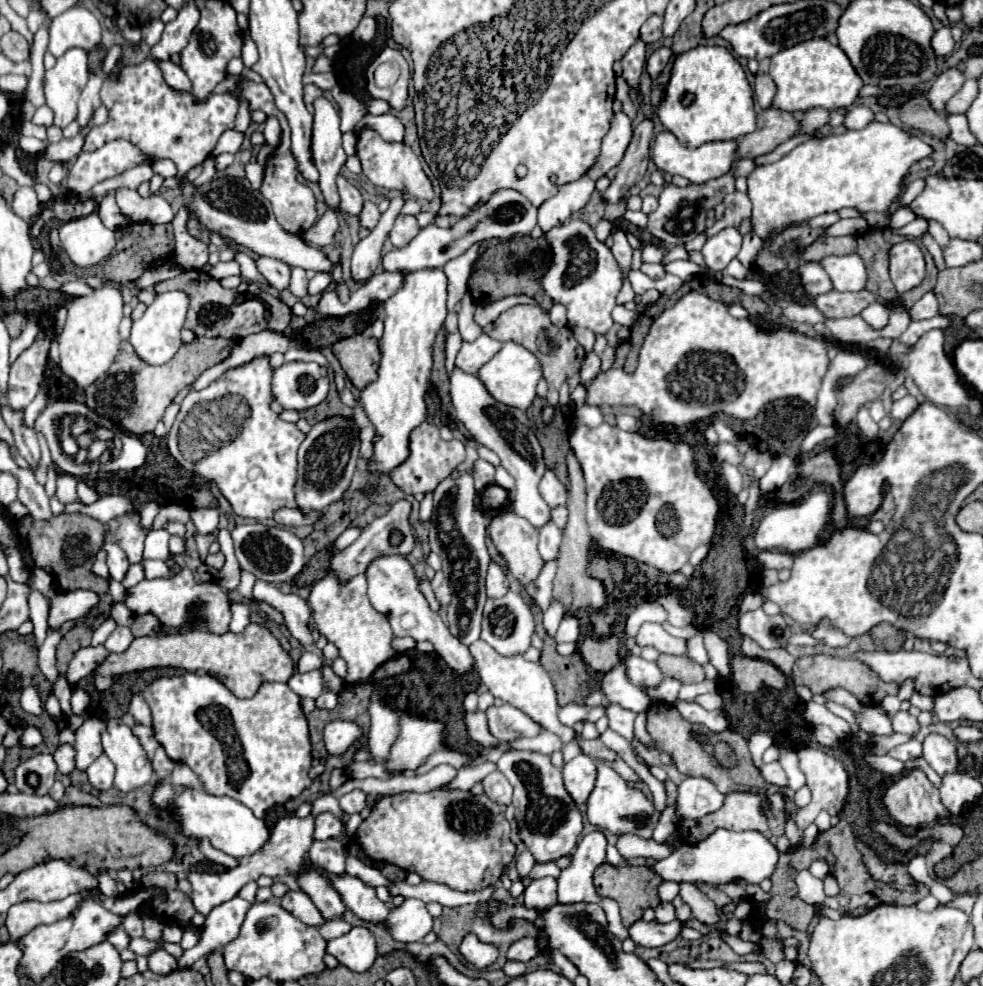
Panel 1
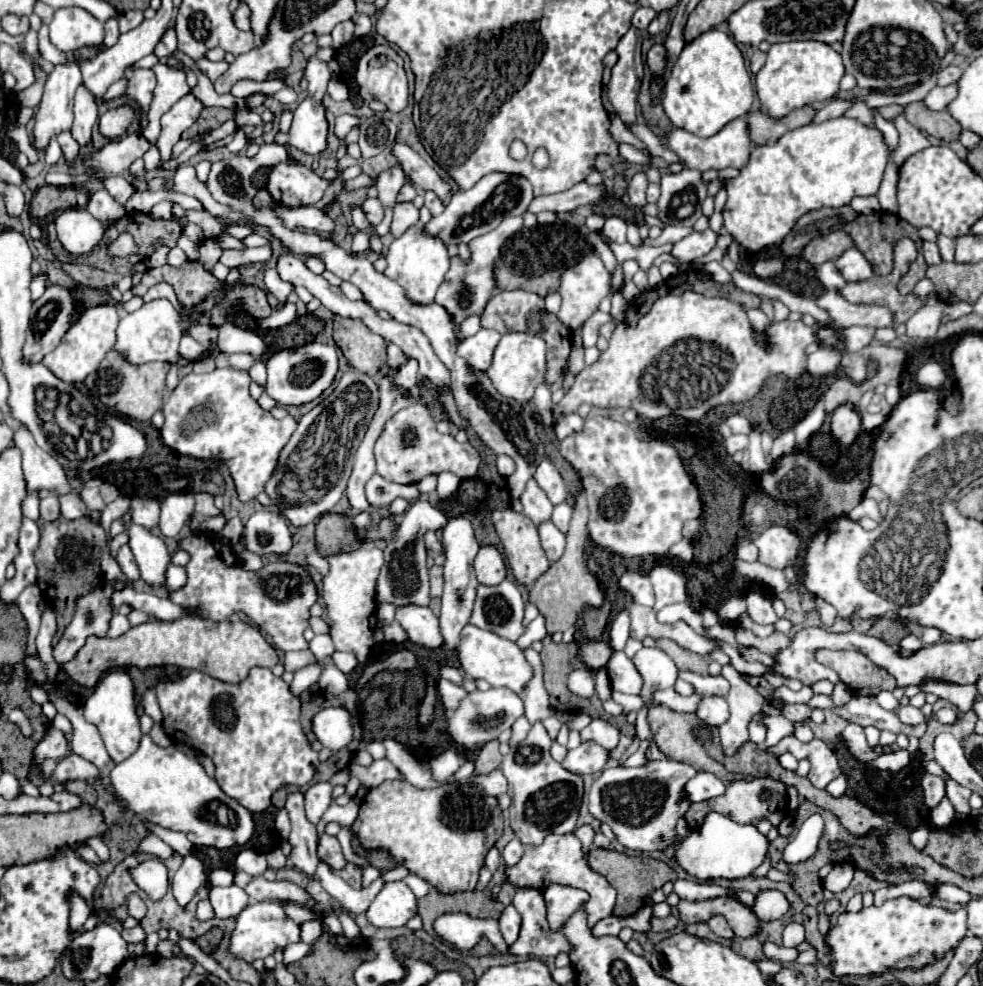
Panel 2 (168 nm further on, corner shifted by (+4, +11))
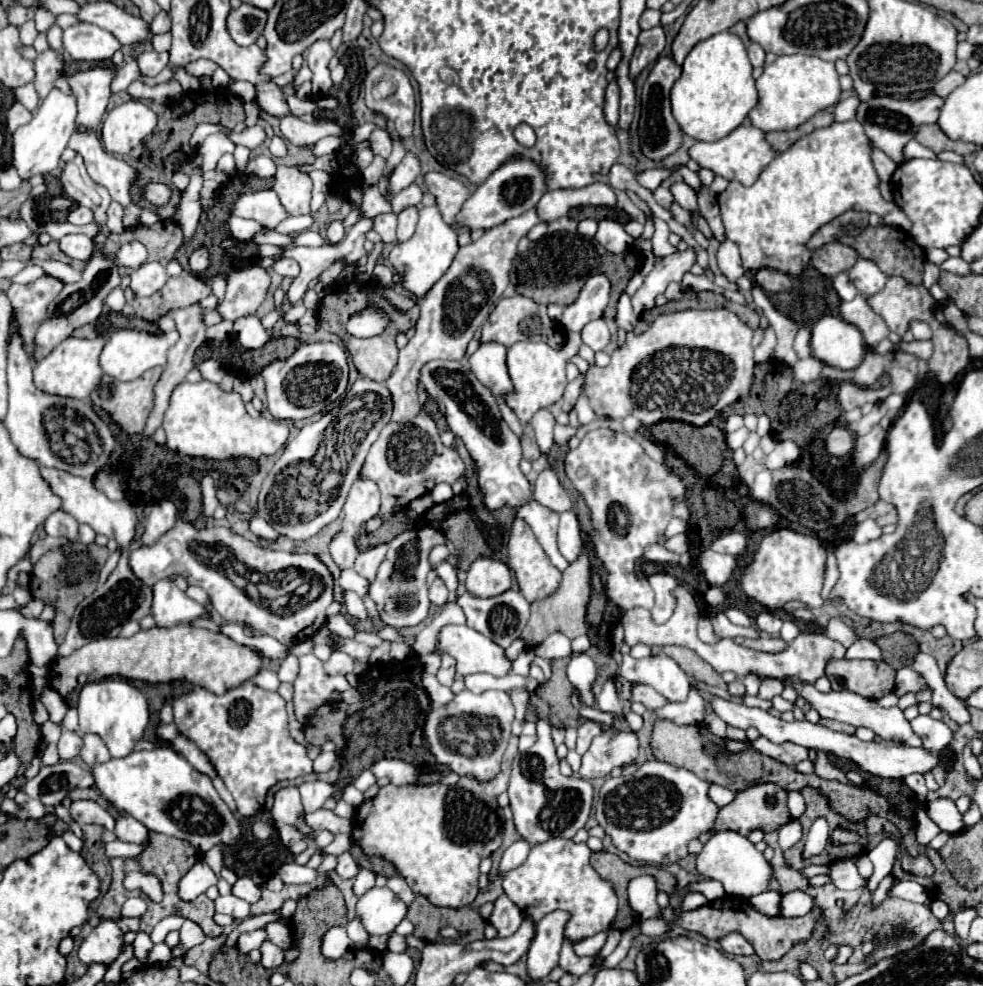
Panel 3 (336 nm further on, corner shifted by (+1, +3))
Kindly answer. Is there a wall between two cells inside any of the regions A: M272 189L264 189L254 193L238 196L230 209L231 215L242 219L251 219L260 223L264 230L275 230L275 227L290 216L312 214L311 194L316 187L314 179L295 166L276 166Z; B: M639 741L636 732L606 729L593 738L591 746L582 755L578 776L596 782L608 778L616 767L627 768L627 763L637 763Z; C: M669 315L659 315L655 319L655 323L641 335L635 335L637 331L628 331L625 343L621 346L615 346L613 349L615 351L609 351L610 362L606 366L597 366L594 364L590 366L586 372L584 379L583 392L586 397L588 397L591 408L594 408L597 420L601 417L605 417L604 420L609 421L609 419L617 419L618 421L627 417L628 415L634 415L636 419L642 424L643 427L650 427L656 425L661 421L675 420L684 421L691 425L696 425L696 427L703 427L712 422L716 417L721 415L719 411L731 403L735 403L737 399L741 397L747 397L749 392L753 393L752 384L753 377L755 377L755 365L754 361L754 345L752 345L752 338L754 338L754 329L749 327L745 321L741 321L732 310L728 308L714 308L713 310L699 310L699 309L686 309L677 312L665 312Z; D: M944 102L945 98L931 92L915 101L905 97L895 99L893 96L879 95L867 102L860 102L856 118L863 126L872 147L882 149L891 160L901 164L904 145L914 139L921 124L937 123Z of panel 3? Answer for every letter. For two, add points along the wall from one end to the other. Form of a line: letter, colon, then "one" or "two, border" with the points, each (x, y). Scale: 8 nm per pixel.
A: two, border (271, 191), (278, 196), (280, 203), (289, 216)
B: one
C: one
D: one

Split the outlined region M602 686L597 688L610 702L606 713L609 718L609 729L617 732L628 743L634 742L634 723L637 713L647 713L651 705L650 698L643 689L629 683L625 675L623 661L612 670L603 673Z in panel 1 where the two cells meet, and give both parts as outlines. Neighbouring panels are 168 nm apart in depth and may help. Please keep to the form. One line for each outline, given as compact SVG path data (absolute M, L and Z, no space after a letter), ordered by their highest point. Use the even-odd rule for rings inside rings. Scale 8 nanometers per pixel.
M623 661L612 670L603 673L600 678L602 686L598 685L597 688L610 703L618 704L634 713L647 713L651 705L650 698L644 694L643 689L629 683Z
M612 703L607 707L606 713L609 718L609 729L617 732L628 743L634 742L634 723L637 713Z

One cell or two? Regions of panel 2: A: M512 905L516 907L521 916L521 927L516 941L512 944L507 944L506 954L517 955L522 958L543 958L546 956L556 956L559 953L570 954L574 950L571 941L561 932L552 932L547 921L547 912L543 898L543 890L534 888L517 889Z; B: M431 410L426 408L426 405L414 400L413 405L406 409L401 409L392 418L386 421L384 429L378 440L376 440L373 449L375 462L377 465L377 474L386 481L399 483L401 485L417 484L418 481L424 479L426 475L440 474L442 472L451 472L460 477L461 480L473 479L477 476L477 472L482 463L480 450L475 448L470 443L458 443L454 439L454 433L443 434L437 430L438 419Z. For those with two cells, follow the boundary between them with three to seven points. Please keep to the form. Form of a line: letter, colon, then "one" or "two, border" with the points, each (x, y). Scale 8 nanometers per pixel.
A: one
B: one

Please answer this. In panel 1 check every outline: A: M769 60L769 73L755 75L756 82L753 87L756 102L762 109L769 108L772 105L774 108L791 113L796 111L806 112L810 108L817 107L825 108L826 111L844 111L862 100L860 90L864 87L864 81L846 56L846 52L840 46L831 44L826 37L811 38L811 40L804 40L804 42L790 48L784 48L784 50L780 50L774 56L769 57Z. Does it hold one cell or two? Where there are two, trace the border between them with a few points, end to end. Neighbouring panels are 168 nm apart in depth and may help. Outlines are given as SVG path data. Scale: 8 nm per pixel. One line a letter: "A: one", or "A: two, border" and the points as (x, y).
A: two, border (769, 73), (776, 87), (771, 104)

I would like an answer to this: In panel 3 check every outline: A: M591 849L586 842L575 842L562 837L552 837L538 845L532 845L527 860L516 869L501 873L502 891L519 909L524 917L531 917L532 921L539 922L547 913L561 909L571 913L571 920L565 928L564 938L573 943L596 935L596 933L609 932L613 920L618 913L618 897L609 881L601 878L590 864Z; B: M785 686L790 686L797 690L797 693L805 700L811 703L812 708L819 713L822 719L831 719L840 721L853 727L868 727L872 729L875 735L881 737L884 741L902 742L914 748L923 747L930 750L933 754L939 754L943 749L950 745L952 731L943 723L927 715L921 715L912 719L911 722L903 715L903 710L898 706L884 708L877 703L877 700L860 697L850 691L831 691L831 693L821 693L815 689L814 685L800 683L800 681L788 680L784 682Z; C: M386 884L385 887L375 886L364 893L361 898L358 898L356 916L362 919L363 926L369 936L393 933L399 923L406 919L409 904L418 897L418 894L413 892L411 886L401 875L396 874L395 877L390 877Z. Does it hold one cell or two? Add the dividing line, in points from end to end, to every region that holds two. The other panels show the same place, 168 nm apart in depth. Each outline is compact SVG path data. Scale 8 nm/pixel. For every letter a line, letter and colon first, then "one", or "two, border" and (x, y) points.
A: one
B: two, border (910, 722), (910, 728), (919, 737), (922, 746)
C: two, border (386, 885), (397, 895), (408, 904)

